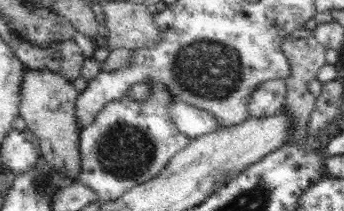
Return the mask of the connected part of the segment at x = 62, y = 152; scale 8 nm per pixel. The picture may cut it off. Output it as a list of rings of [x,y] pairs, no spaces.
[[[25,69],[24,83],[21,85],[19,115],[27,123],[27,129],[39,139],[41,157],[47,167],[62,175],[69,183],[77,183],[82,173],[82,157],[79,150],[80,129],[77,127],[76,101],[78,90],[66,77],[48,71]]]

